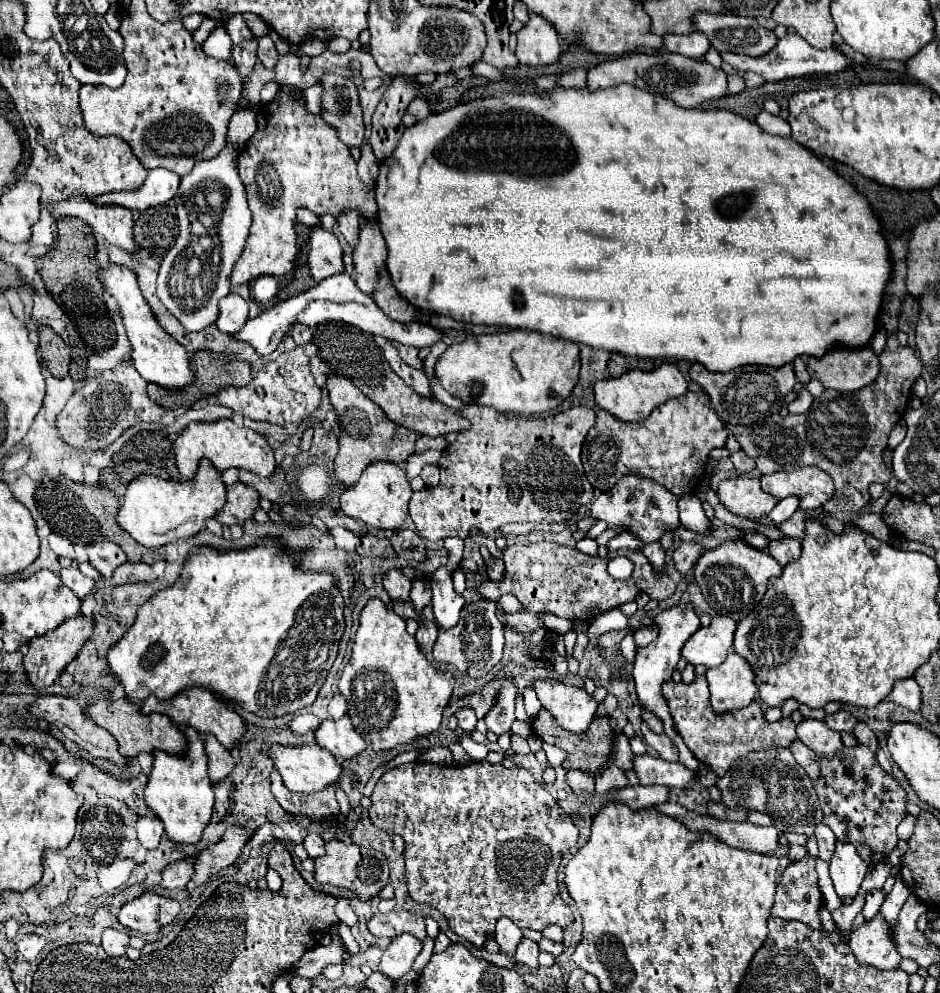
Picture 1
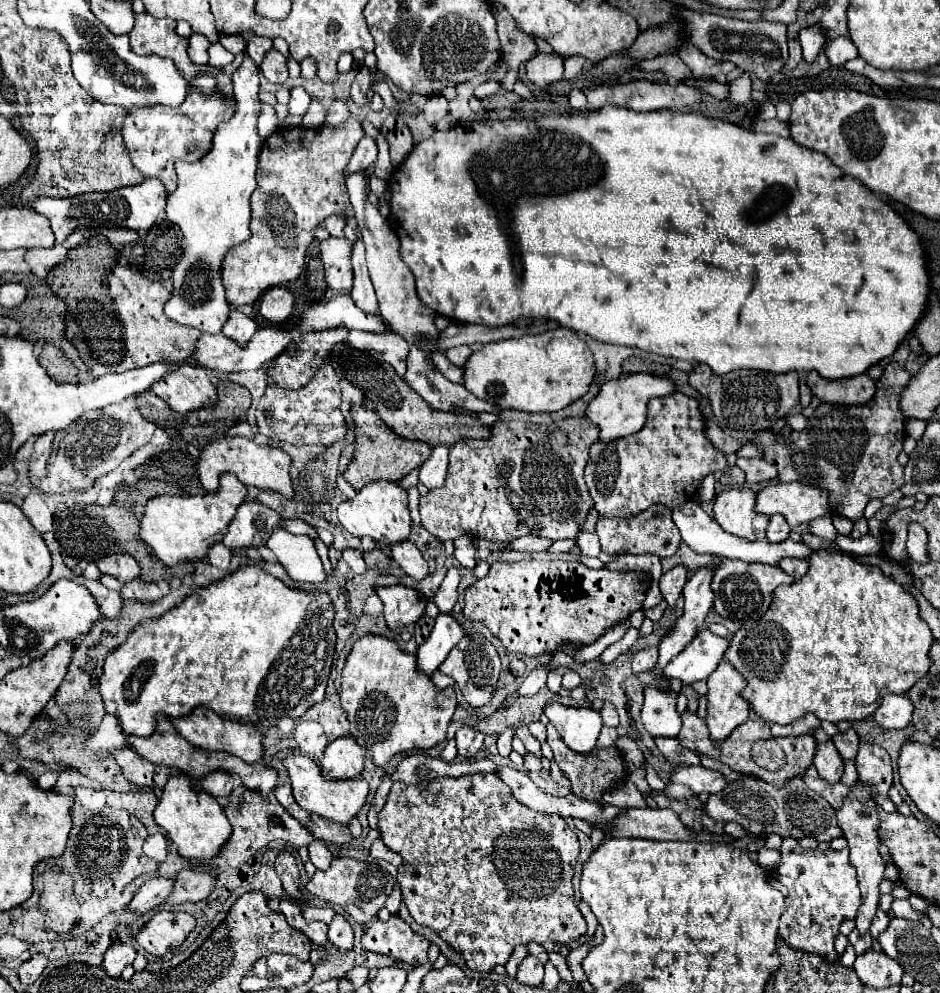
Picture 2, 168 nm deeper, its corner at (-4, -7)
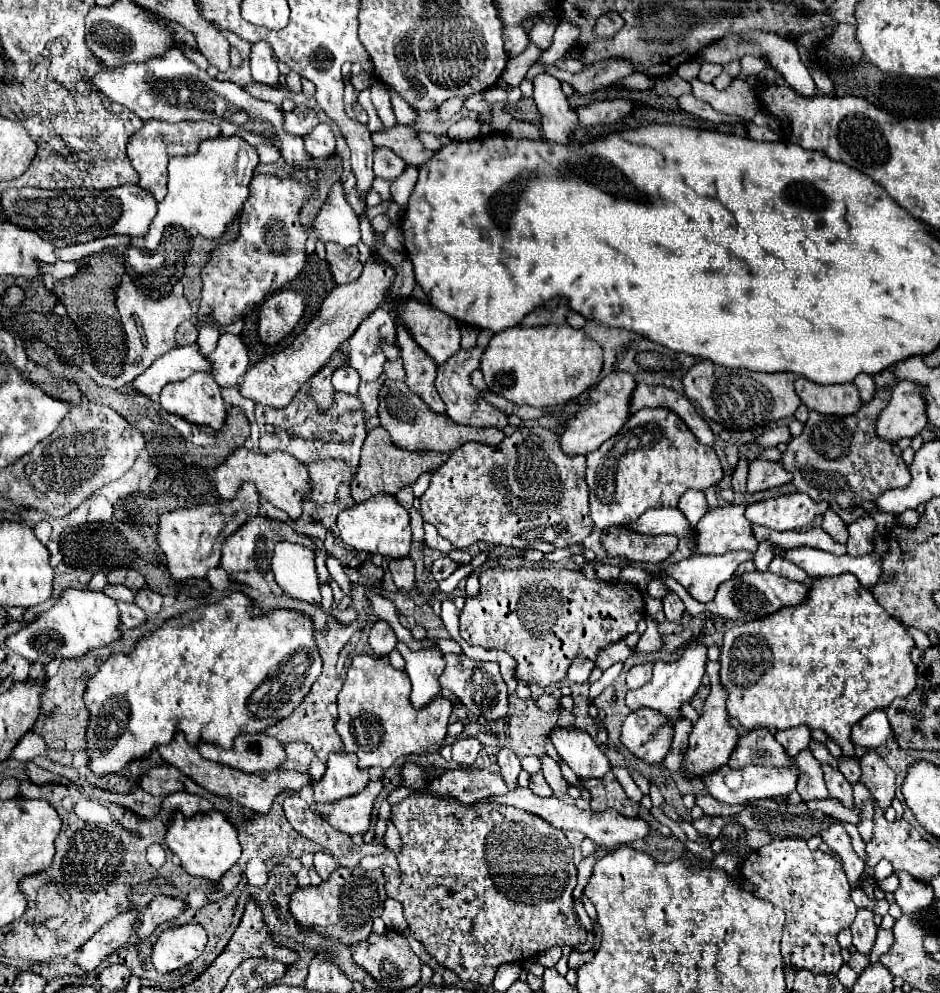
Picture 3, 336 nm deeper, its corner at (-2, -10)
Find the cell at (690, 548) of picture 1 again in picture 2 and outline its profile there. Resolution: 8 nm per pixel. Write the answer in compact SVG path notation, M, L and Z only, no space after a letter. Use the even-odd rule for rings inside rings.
M678 564L670 572L662 574L662 578L660 578L660 590L662 590L664 600L670 606L676 604L676 600L682 594L682 588L684 588L686 582L688 582L688 568L684 564Z

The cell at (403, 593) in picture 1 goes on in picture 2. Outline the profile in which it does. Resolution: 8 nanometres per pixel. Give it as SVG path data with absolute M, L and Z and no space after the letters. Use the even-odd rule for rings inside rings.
M402 584L376 588L376 594L384 602L384 618L390 628L400 628L416 622L428 604L420 592Z

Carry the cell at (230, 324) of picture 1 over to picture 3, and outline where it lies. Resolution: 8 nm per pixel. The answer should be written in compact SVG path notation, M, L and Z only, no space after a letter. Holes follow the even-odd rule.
M222 333L218 347L206 355L212 375L220 387L234 387L248 371L248 353L242 339L234 333Z

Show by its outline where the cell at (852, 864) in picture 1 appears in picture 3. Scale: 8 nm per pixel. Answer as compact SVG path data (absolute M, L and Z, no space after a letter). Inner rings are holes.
M784 837L784 839L772 839L768 845L764 845L758 851L748 851L740 861L740 873L746 875L746 879L756 887L754 895L762 895L772 905L782 907L786 911L786 923L784 923L780 940L784 965L792 969L806 969L816 975L818 973L836 975L844 963L840 957L840 945L836 941L836 935L838 931L852 925L858 911L850 897L850 885L842 869L842 863L822 851L810 851L804 839Z

